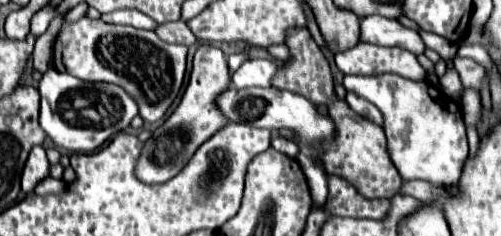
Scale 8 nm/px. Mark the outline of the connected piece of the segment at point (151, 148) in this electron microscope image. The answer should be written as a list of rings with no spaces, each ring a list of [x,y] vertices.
[[[199,45],[199,49],[195,51],[195,59],[193,59],[191,79],[181,97],[181,103],[169,115],[169,119],[153,131],[153,135],[141,147],[141,157],[137,159],[137,169],[135,169],[135,177],[139,181],[143,183],[169,181],[173,175],[179,173],[179,169],[183,169],[183,165],[193,157],[195,149],[201,143],[205,143],[211,135],[217,133],[217,129],[229,123],[215,105],[217,93],[225,91],[229,87],[229,81],[231,77],[229,77],[223,51],[213,45]]]

